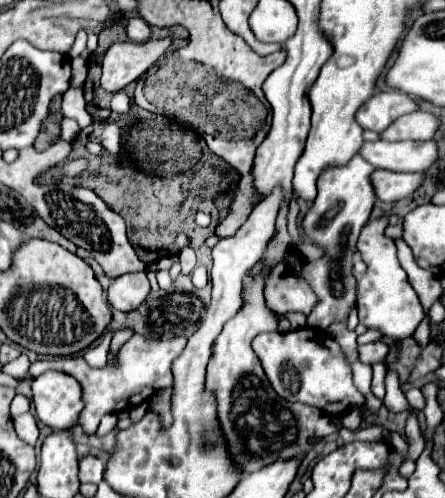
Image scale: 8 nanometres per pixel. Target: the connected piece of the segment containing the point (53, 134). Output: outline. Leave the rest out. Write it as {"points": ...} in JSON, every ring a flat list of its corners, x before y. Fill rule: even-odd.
{"points":[[57,95,53,101,51,101,51,113,47,115,47,119,43,121,43,129,35,141,35,147,37,149,45,149,49,143,57,141,59,139,59,123,61,123,61,97]]}

